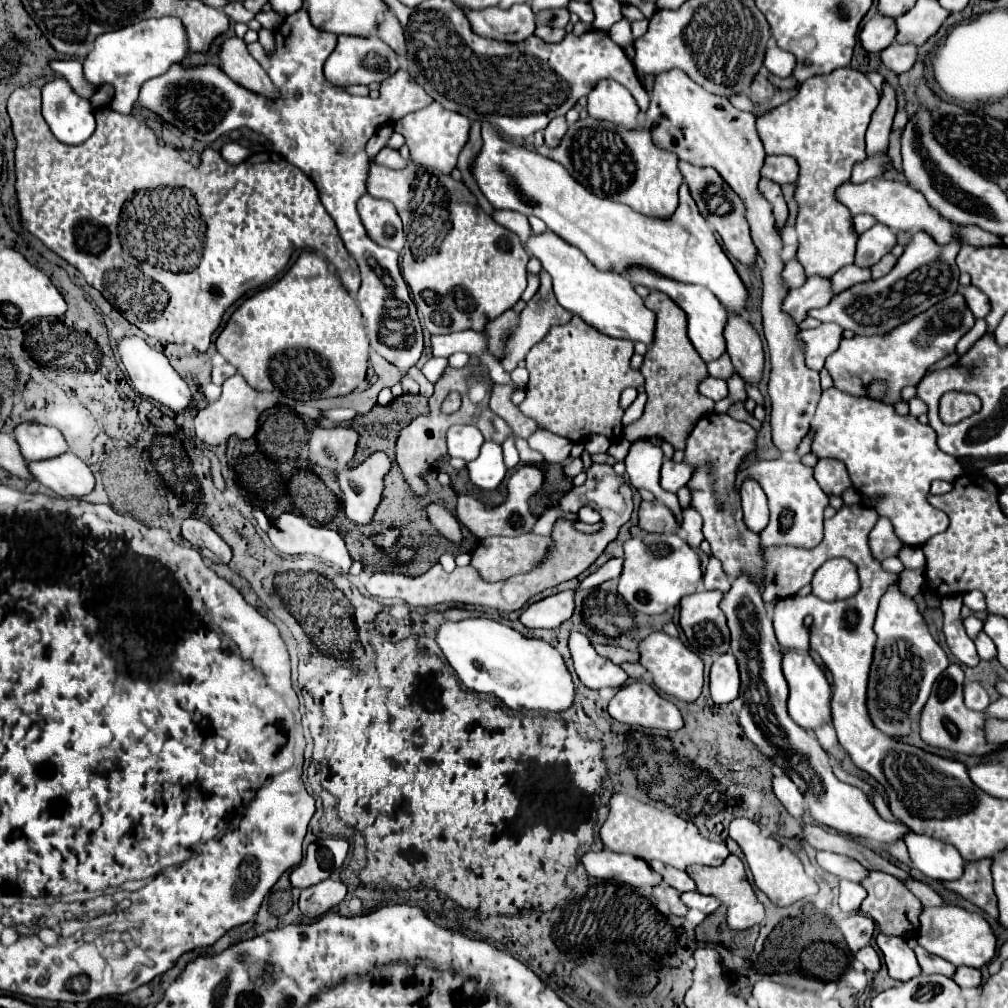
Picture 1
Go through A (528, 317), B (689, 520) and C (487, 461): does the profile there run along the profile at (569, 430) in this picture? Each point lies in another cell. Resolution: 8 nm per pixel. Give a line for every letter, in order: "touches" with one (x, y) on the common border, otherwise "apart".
A: touches (545, 336)
B: apart
C: apart

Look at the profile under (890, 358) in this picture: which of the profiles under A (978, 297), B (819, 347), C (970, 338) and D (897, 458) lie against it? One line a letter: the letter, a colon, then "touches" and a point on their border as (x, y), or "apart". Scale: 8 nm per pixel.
A: touches (967, 305)
B: touches (832, 352)
C: touches (963, 335)
D: touches (850, 392)

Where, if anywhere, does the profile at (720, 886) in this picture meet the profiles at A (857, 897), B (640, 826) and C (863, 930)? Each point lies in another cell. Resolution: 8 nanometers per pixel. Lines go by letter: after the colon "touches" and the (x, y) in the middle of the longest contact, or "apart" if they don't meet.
A: apart
B: touches (707, 865)
C: apart

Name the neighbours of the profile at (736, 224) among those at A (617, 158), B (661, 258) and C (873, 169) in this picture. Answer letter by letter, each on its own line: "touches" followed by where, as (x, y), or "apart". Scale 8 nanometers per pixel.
A: touches (680, 171)
B: touches (706, 220)
C: apart

